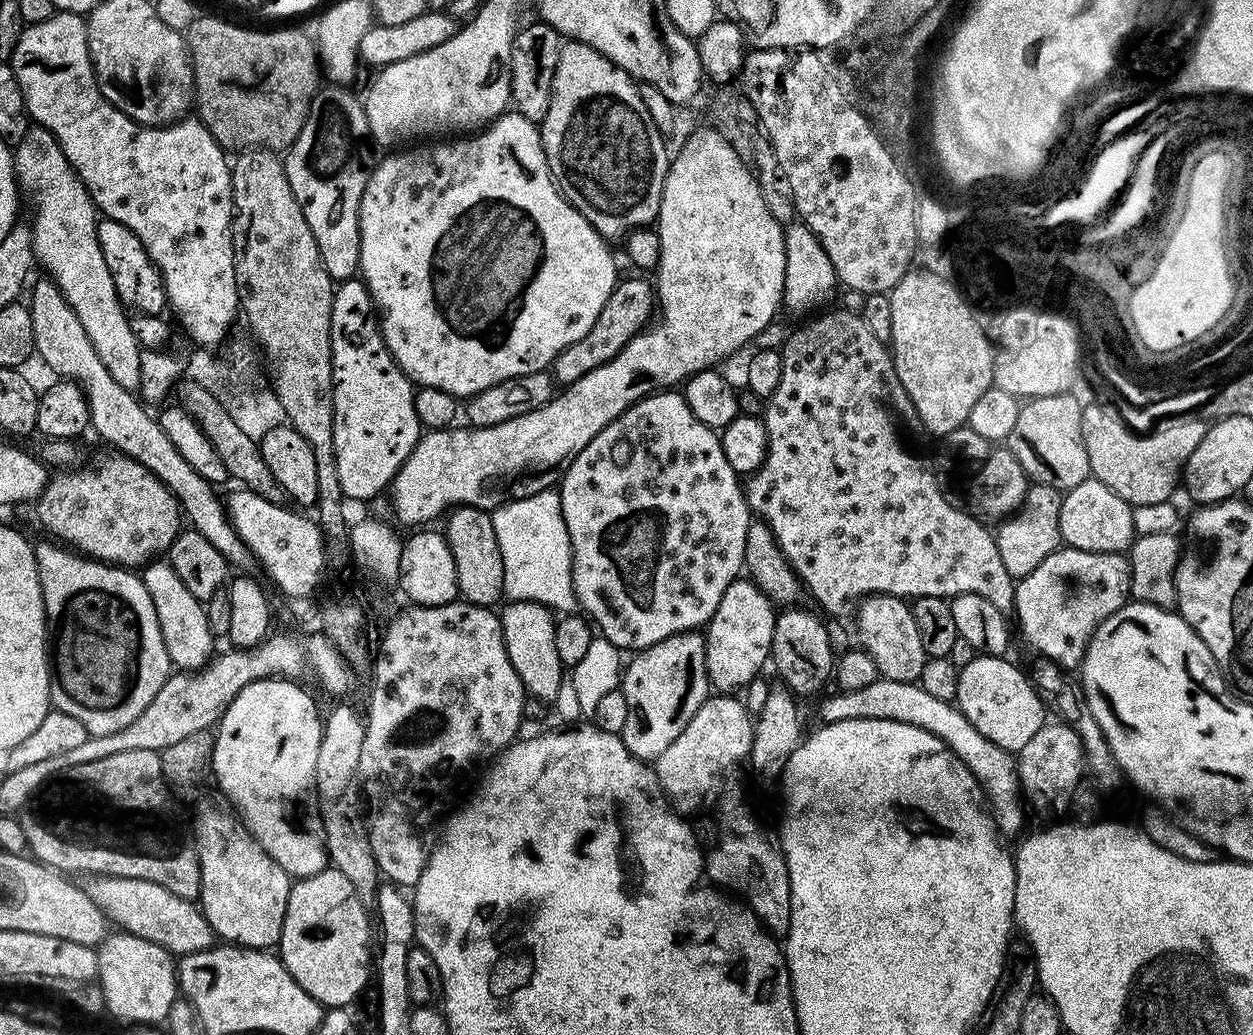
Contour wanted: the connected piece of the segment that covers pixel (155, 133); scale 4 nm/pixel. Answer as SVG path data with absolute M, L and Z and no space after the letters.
M59 10L50 18L29 24L20 33L20 41L12 52L11 65L22 86L25 111L39 126L55 137L67 160L78 170L95 202L109 221L125 225L135 236L141 249L160 272L165 299L172 292L196 292L196 296L224 296L224 312L235 319L239 307L236 287L235 251L230 220L232 208L225 199L233 195L231 165L208 128L198 118L184 118L170 125L141 126L124 112L108 103L97 87L70 86L67 92L52 92L52 84L71 85L68 68L72 56L84 56L88 44L88 26L83 15Z

